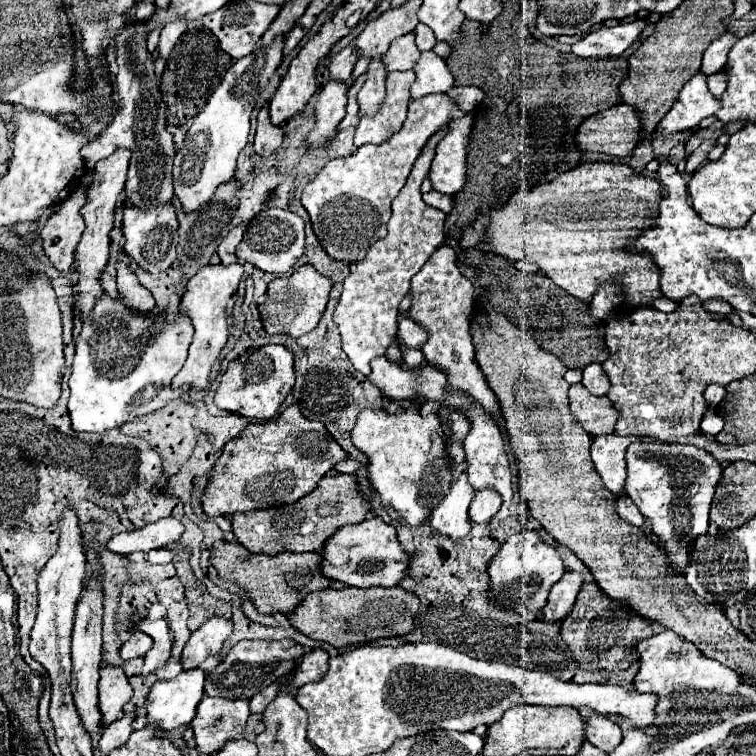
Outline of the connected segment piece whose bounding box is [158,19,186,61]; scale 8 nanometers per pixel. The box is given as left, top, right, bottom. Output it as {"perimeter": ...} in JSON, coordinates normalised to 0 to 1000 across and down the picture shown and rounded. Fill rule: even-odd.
{"perimeter":[[[235,25],[233,30],[222,30],[214,44],[212,44],[212,54],[209,54],[209,73],[222,81],[225,75],[225,67],[230,62],[230,57],[238,52],[238,46],[246,41],[246,28],[243,25]]]}

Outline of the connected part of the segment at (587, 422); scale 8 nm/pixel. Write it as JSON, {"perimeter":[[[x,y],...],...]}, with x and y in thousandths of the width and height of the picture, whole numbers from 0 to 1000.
{"perimeter":[[[770,507],[754,509],[751,525],[754,525],[757,554],[767,560],[778,575],[788,578],[812,573],[817,544],[810,541],[804,525],[783,522]]]}

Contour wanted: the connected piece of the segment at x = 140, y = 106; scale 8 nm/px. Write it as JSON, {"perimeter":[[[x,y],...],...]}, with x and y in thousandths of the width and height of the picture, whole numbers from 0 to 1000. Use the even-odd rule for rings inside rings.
{"perimeter":[[[183,4],[172,20],[185,20],[183,28],[175,28],[172,36],[164,36],[164,41],[156,49],[156,99],[153,99],[153,115],[159,128],[159,149],[151,155],[148,165],[143,165],[140,173],[135,173],[124,187],[119,187],[106,202],[114,213],[114,221],[122,224],[132,208],[140,208],[140,202],[153,200],[153,194],[169,194],[175,200],[169,237],[167,237],[167,263],[175,274],[190,279],[204,276],[209,271],[220,271],[228,266],[228,213],[230,213],[230,189],[228,179],[220,173],[220,142],[212,131],[209,120],[209,102],[204,99],[204,81],[201,73],[193,67],[193,36],[190,25],[201,20],[204,4]]]}

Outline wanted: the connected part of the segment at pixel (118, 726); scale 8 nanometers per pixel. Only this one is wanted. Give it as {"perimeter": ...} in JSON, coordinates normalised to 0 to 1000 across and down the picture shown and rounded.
{"perimeter":[[[167,943],[164,948],[159,948],[156,954],[146,956],[138,967],[135,967],[135,978],[127,985],[127,993],[132,999],[143,999],[148,991],[164,985],[169,980],[169,972],[175,970],[175,954],[177,954],[177,943]]]}

